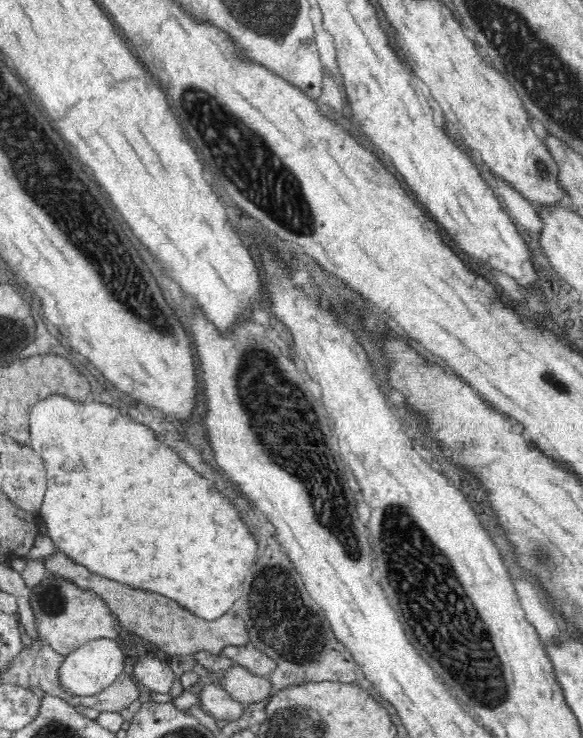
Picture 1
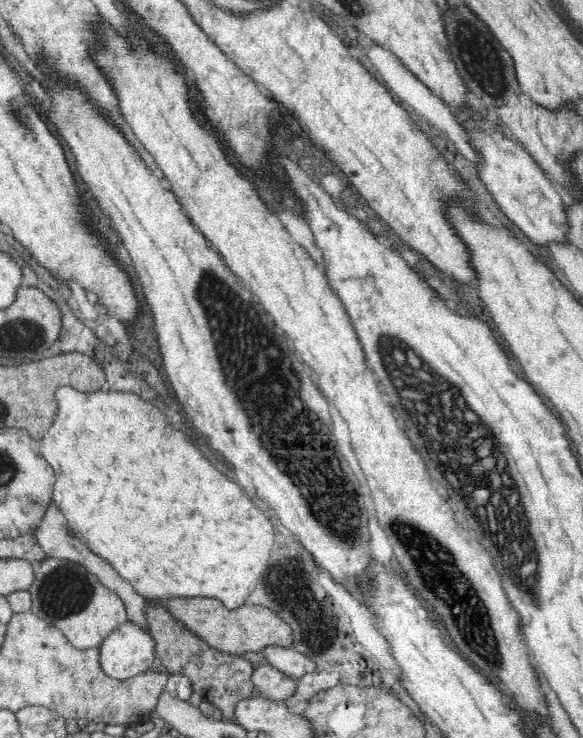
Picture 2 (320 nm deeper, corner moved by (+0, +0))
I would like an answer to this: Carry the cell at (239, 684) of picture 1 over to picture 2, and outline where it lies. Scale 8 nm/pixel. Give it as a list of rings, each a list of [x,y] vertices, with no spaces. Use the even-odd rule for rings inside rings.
[[[272,665],[254,666],[251,673],[254,688],[260,692],[260,697],[275,701],[285,701],[296,694],[296,680],[287,677]]]

